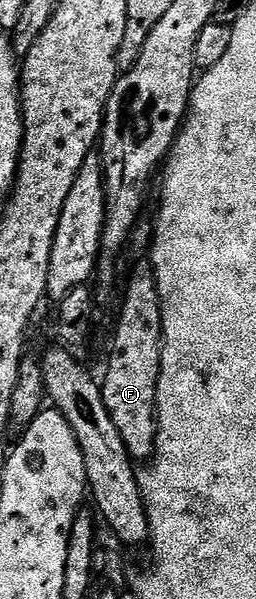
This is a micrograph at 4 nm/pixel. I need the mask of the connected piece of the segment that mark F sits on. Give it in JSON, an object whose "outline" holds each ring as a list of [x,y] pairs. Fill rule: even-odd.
{"outline":[[[152,266],[137,267],[133,271],[133,276],[129,279],[129,284],[125,287],[125,300],[121,303],[121,312],[117,315],[117,328],[113,331],[113,352],[109,355],[109,372],[101,383],[103,393],[103,405],[107,405],[107,413],[111,415],[111,421],[115,421],[115,429],[119,429],[119,437],[123,437],[123,445],[127,445],[129,458],[134,461],[149,461],[153,458],[154,451],[157,450],[157,386],[159,385],[159,373],[161,372],[161,326],[163,317],[161,316],[161,298],[157,292],[157,277]]]}

